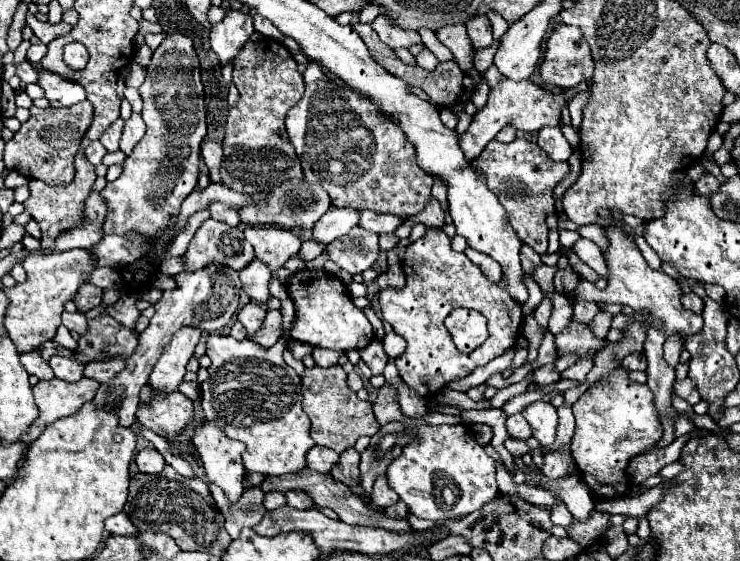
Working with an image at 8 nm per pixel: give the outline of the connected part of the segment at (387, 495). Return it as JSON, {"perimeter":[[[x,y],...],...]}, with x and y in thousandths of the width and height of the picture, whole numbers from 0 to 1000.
{"perimeter":[[[514,847],[505,861],[505,872],[503,872],[503,900],[522,907],[522,904],[532,900],[535,893],[538,893],[538,879],[532,872],[527,872],[522,847]]]}

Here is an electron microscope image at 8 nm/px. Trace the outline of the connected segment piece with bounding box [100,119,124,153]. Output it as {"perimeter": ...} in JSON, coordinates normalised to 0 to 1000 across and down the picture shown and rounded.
{"perimeter":[[[157,212],[157,216],[146,226],[146,234],[135,244],[135,255],[138,255],[149,273],[154,273],[154,269],[162,266],[162,262],[159,262],[159,251],[162,251],[165,226],[168,226],[168,216],[165,216],[165,212]]]}

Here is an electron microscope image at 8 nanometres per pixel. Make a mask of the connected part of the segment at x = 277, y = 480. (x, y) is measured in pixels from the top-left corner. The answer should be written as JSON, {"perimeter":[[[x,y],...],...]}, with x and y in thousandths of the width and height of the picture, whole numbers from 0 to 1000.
{"perimeter":[[[408,836],[405,843],[400,847],[386,847],[386,850],[359,850],[359,857],[354,861],[354,872],[357,875],[378,875],[378,879],[386,879],[392,872],[408,872],[414,879],[422,882],[424,897],[430,904],[446,904],[457,914],[457,922],[465,929],[465,932],[476,932],[476,936],[503,936],[503,939],[524,939],[524,943],[535,943],[535,947],[554,947],[554,936],[549,925],[527,925],[522,922],[519,914],[508,911],[508,907],[500,907],[495,897],[489,897],[489,889],[484,889],[481,882],[473,879],[473,872],[465,865],[465,861],[457,861],[454,854],[449,854],[446,843],[435,847],[430,840],[422,840],[422,836]]]}

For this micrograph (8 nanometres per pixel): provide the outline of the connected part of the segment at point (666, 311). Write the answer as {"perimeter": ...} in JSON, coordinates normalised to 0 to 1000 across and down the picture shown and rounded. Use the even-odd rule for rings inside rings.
{"perimeter":[[[819,405],[819,419],[824,426],[822,444],[816,447],[816,462],[822,472],[822,512],[819,519],[805,515],[803,508],[781,508],[773,522],[768,522],[768,537],[770,544],[781,540],[781,537],[814,537],[814,540],[841,540],[841,544],[851,544],[859,558],[876,558],[876,565],[868,572],[876,583],[889,583],[900,601],[908,597],[919,597],[922,608],[927,608],[930,601],[941,597],[943,590],[949,590],[949,565],[927,554],[919,540],[919,508],[903,494],[895,483],[884,483],[870,458],[865,455],[857,426],[851,419],[846,419],[843,412],[835,408],[824,408]]]}

